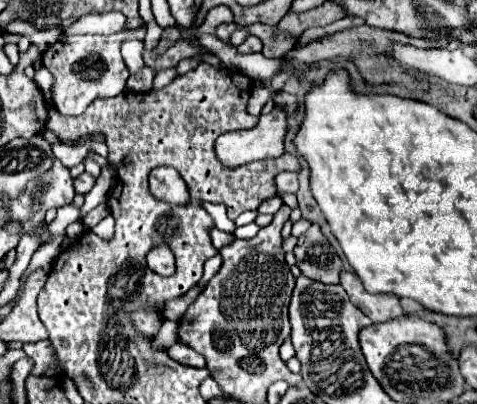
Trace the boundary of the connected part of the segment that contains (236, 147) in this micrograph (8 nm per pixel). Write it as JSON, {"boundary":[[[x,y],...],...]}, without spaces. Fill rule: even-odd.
{"boundary":[[[275,104],[275,108],[259,118],[259,124],[251,130],[225,132],[217,138],[217,158],[227,168],[235,168],[253,160],[277,158],[285,152],[283,140],[287,134],[285,110]]]}

